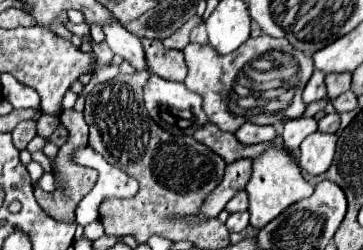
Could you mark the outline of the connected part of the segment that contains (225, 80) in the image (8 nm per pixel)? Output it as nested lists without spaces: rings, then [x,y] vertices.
[[[260,35],[258,39],[248,39],[242,47],[238,47],[234,53],[230,55],[218,55],[216,49],[212,49],[212,45],[198,45],[198,43],[188,43],[184,47],[184,57],[186,57],[186,65],[188,65],[188,77],[186,77],[186,87],[198,95],[202,95],[204,99],[204,111],[210,117],[212,123],[216,123],[222,131],[230,131],[236,133],[236,129],[240,129],[240,125],[244,123],[258,123],[258,125],[278,125],[284,119],[294,119],[304,115],[306,105],[302,101],[302,89],[294,89],[292,99],[280,99],[280,95],[270,95],[270,93],[258,93],[256,89],[246,89],[240,85],[240,75],[244,71],[244,67],[262,57],[268,51],[276,51],[284,49],[284,47],[292,47],[286,39],[274,39],[270,35]]]

